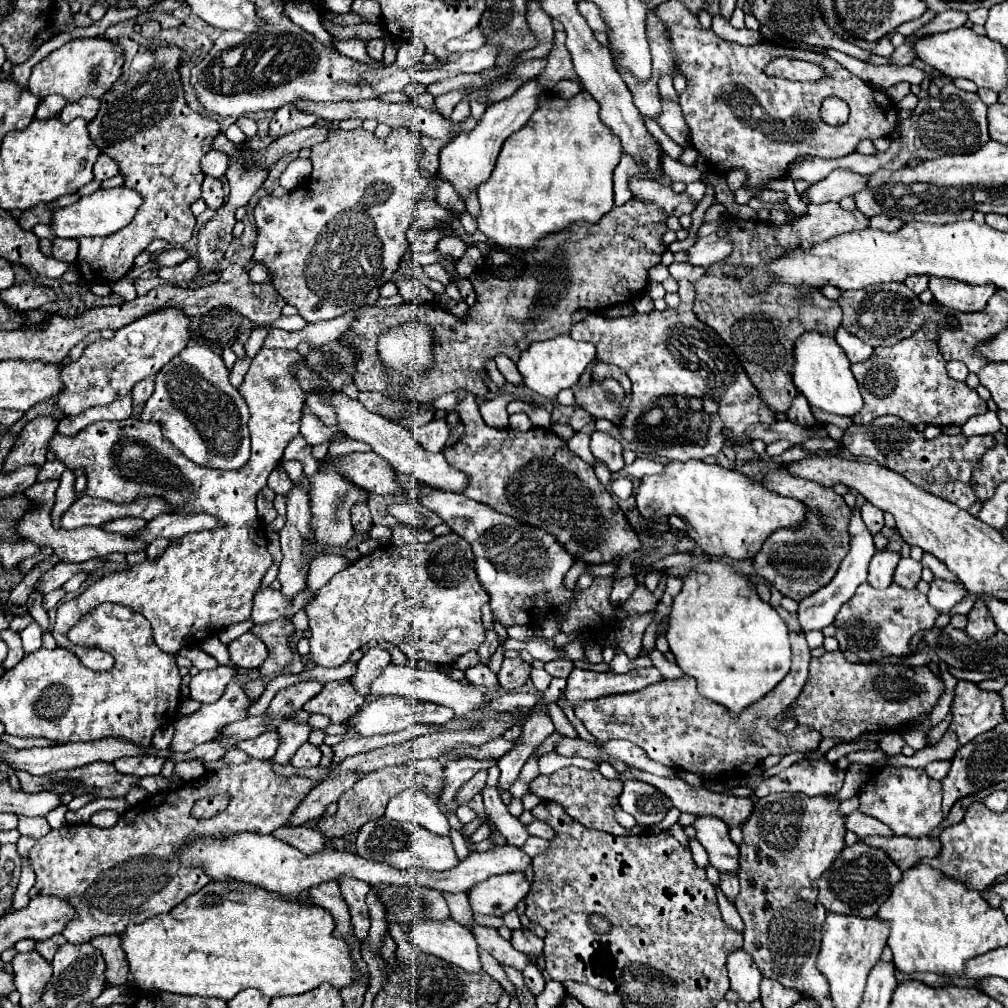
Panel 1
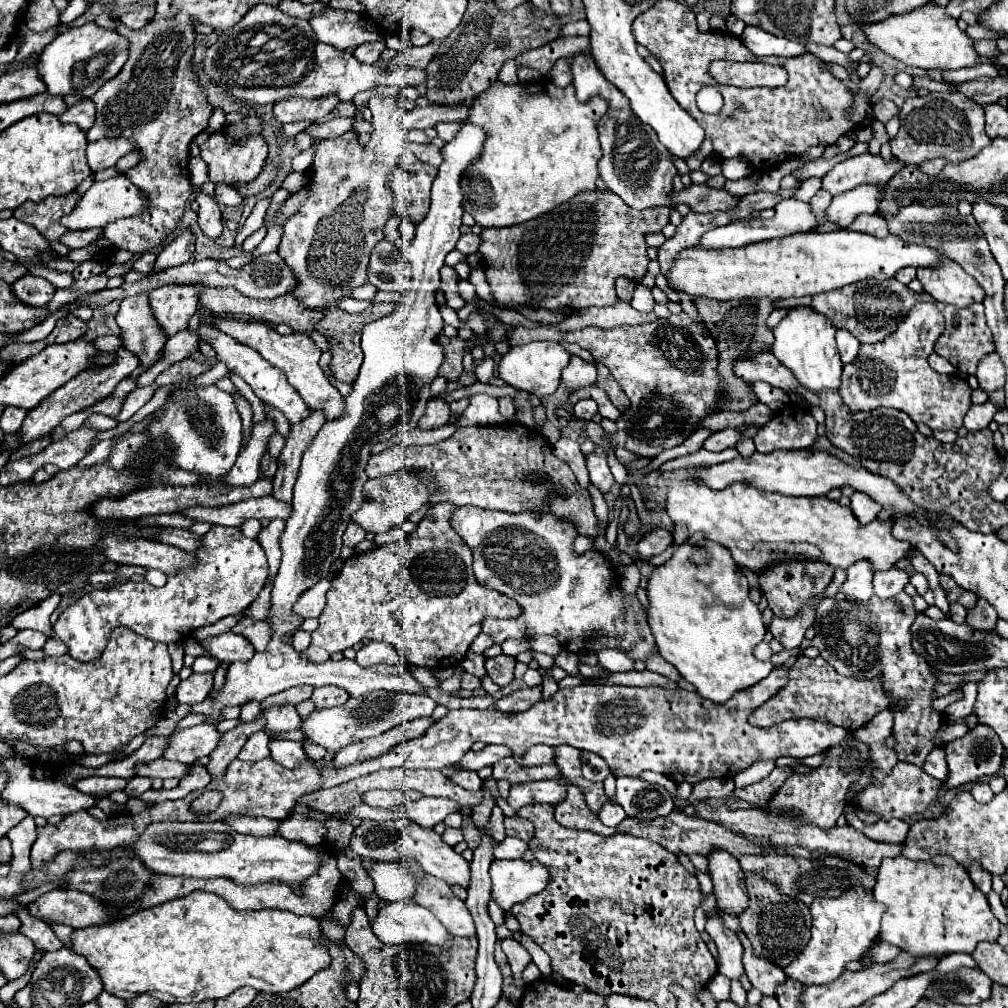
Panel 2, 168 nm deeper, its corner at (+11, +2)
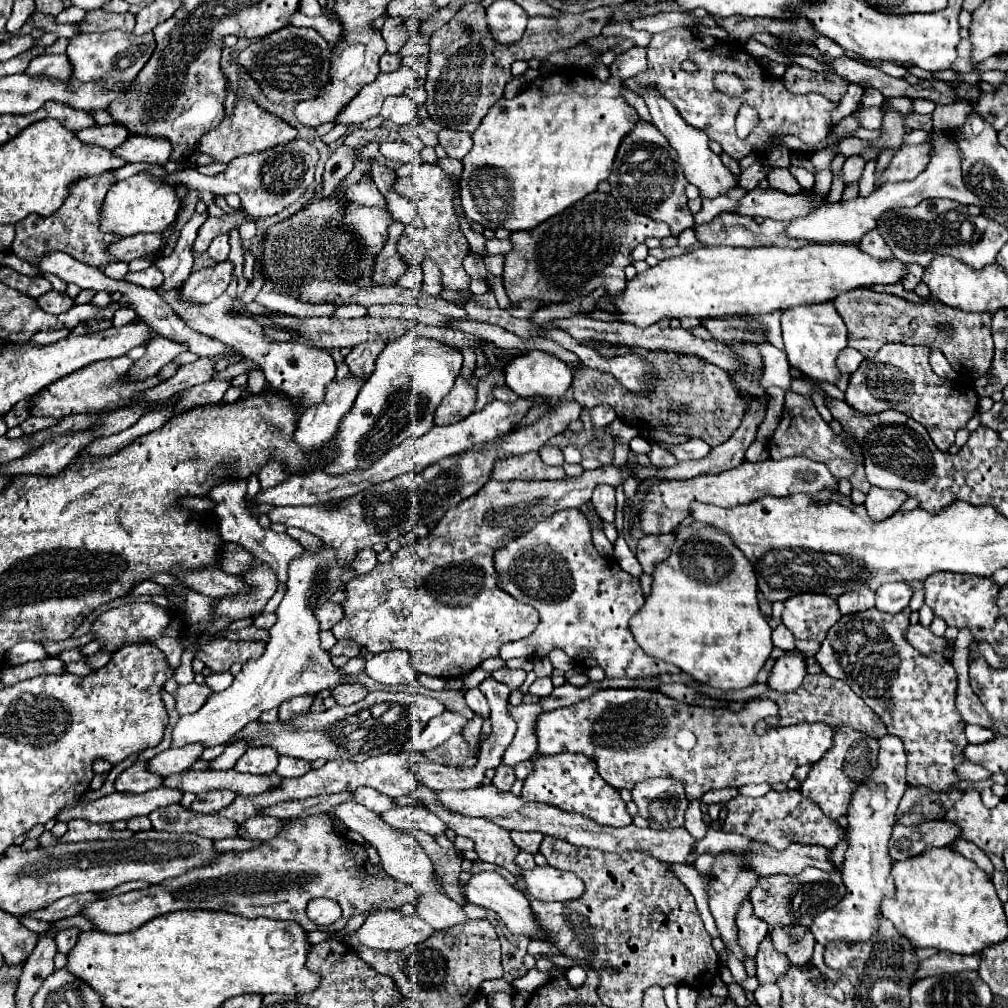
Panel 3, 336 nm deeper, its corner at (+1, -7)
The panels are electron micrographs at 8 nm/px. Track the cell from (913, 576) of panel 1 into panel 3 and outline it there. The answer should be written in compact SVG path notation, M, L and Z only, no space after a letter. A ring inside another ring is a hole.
M885 583L877 589L877 609L885 613L897 613L905 609L911 601L913 591L907 583Z

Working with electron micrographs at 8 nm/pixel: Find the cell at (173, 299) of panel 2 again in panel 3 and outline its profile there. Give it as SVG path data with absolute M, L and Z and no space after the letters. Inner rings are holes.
M221 261L207 269L191 273L189 279L179 289L179 299L183 299L185 303L195 303L195 305L211 303L213 299L225 293L231 281L231 271L233 271L233 263Z

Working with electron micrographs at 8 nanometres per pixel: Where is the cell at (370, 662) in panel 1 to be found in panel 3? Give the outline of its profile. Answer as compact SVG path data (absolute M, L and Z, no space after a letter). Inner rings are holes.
M387 651L373 655L367 661L367 675L383 685L399 687L411 683L417 677L417 671L407 655L407 651Z

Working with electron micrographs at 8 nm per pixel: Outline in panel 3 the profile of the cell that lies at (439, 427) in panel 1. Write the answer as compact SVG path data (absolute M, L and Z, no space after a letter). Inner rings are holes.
M459 377L455 381L455 387L443 397L439 411L435 411L435 425L457 423L459 419L465 419L473 411L473 407L475 407L475 387Z

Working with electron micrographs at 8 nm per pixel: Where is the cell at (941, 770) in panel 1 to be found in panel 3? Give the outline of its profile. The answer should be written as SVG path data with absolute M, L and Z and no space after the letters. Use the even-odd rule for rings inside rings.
M963 761L959 767L955 767L955 773L957 773L959 779L969 779L969 781L979 781L979 779L989 777L989 771L985 771L979 765L967 763L967 761Z

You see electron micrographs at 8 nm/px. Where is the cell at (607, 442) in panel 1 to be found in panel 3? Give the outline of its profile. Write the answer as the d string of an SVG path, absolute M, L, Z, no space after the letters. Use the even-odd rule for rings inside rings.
M601 483L599 487L595 487L591 501L593 501L593 505L603 521L615 519L615 487L613 485Z

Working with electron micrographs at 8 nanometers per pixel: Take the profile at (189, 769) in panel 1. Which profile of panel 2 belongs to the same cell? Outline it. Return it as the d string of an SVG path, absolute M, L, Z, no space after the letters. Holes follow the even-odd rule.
M199 724L177 730L169 736L163 758L193 764L197 758L209 756L209 752L213 752L221 737L213 724Z

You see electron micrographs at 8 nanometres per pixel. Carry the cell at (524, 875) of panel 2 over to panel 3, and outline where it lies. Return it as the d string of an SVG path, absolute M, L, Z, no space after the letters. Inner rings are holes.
M549 865L521 871L521 881L525 883L525 897L539 901L569 901L585 891L583 881L575 873L559 871Z

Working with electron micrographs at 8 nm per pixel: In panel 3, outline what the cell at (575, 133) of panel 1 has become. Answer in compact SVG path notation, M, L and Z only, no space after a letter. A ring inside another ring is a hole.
M631 47L617 55L611 65L611 77L605 83L589 71L555 73L543 81L533 81L529 89L521 91L513 99L499 99L473 133L473 149L463 157L465 169L459 187L467 219L487 229L503 227L507 231L527 231L593 193L597 185L609 177L621 139L633 129L635 119L639 119L635 109L629 107L619 93L621 79L643 73L645 69L645 49Z

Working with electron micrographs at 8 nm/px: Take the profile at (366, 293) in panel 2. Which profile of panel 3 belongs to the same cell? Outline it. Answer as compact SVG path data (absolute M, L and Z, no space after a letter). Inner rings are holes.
M341 305L335 311L335 317L341 317L341 319L365 317L365 315L367 315L367 307L363 307L363 305Z

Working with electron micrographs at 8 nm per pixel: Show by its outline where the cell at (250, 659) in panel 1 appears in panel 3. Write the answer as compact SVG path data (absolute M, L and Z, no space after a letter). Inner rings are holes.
M213 639L197 649L197 655L213 673L229 671L233 663L247 663L259 659L263 655L263 641L229 641L229 639Z

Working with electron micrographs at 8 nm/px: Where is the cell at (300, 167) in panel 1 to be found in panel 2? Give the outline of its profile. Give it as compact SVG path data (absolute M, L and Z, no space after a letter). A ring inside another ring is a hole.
M315 140L309 150L301 152L297 158L293 158L293 170L297 170L297 172L307 172L307 170L309 170L309 166L311 166L311 162L313 162L313 156L315 156L315 144L317 144L317 142L319 142L319 140Z

